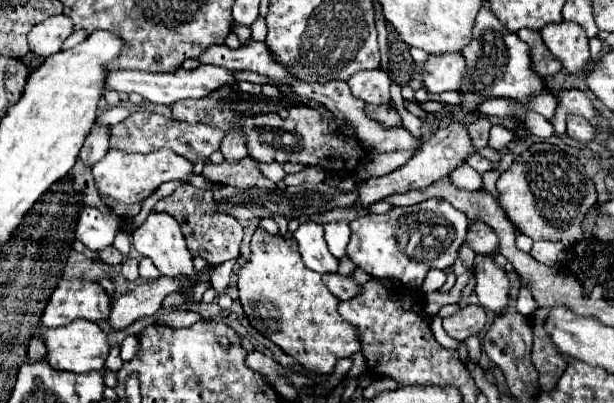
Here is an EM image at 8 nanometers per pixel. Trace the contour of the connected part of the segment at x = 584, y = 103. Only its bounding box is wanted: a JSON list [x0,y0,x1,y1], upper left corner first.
[552,89,598,135]

